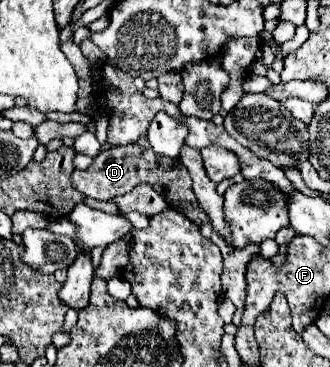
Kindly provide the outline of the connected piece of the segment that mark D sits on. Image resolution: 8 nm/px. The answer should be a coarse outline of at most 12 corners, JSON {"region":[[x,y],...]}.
{"region":[[143,134],[73,170],[97,200],[145,182],[193,222],[209,222],[179,158],[155,154]]}

